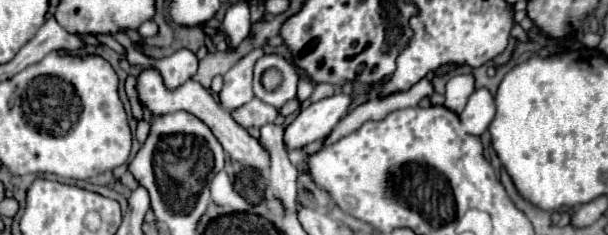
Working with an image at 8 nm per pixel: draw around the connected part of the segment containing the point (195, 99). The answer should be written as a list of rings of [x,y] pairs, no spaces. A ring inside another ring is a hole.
[[[144,69],[144,71],[136,77],[136,91],[138,91],[140,103],[146,105],[146,109],[148,109],[154,117],[166,115],[166,113],[174,113],[174,111],[188,111],[188,113],[196,115],[200,121],[204,121],[204,123],[212,129],[212,133],[216,135],[216,139],[220,141],[220,145],[224,147],[224,151],[226,151],[232,159],[236,159],[236,161],[240,161],[240,163],[244,163],[244,165],[256,167],[256,169],[260,169],[260,171],[264,171],[264,169],[270,167],[270,155],[268,155],[266,149],[260,145],[260,141],[254,139],[254,137],[250,137],[248,131],[246,131],[244,127],[240,127],[240,125],[232,119],[230,111],[224,109],[220,103],[216,103],[214,97],[210,95],[210,91],[206,91],[206,89],[204,89],[200,83],[196,83],[194,79],[186,81],[186,83],[182,83],[180,87],[176,87],[176,89],[170,91],[170,89],[164,85],[164,79],[162,79],[162,75],[160,75],[156,69]]]

